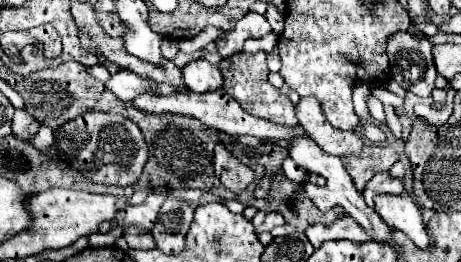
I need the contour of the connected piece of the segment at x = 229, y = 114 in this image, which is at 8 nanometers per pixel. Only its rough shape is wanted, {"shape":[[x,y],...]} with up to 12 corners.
{"shape":[[224,89],[154,97],[134,105],[144,113],[200,119],[228,135],[290,141],[286,129],[246,113]]}

